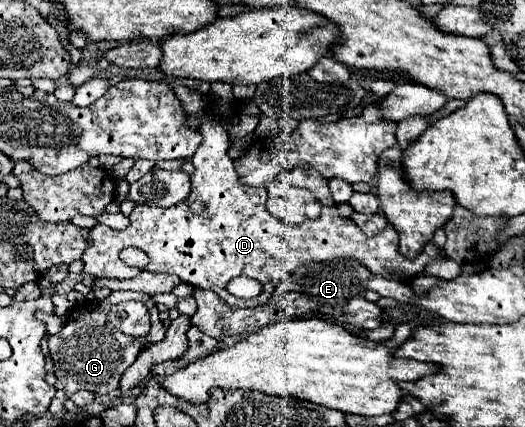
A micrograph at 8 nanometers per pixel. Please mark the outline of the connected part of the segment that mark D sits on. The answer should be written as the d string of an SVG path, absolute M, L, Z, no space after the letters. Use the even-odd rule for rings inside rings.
M211 119L199 129L203 133L203 143L191 159L195 171L191 173L189 197L169 209L135 205L135 209L129 215L129 225L123 231L115 231L107 225L95 225L89 231L89 247L81 257L81 261L85 263L85 273L107 279L137 277L141 269L129 267L119 259L121 249L135 247L145 251L149 257L149 263L143 271L173 273L187 285L215 291L227 305L233 307L257 307L263 305L271 297L275 285L281 279L289 277L297 267L301 267L301 263L355 259L363 263L373 275L383 275L387 279L411 283L417 275L423 273L429 261L439 257L439 251L429 243L425 245L423 253L417 255L417 259L405 259L399 253L397 231L391 225L385 231L381 231L381 235L363 235L351 219L339 215L337 205L331 201L327 181L321 179L317 171L293 169L283 173L283 181L289 181L295 187L305 187L313 191L315 197L319 197L319 201L323 203L319 219L305 221L301 225L283 223L281 219L269 215L269 211L265 209L265 187L249 187L239 181L235 165L227 155L229 135L225 131L225 125L217 119ZM193 201L203 201L207 205L207 211L201 215L191 213L189 205ZM241 275L257 279L263 285L263 293L249 301L237 299L231 293L227 293L225 285L233 277Z

